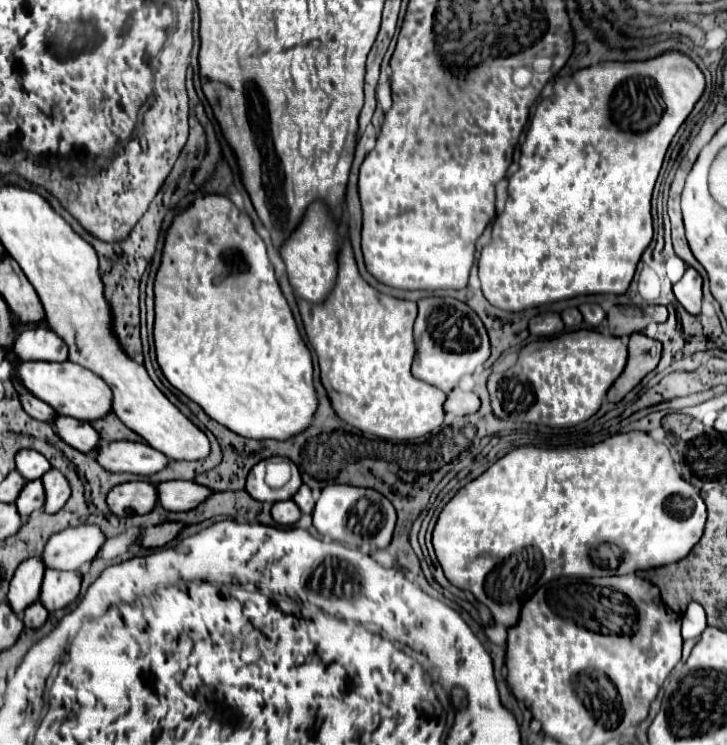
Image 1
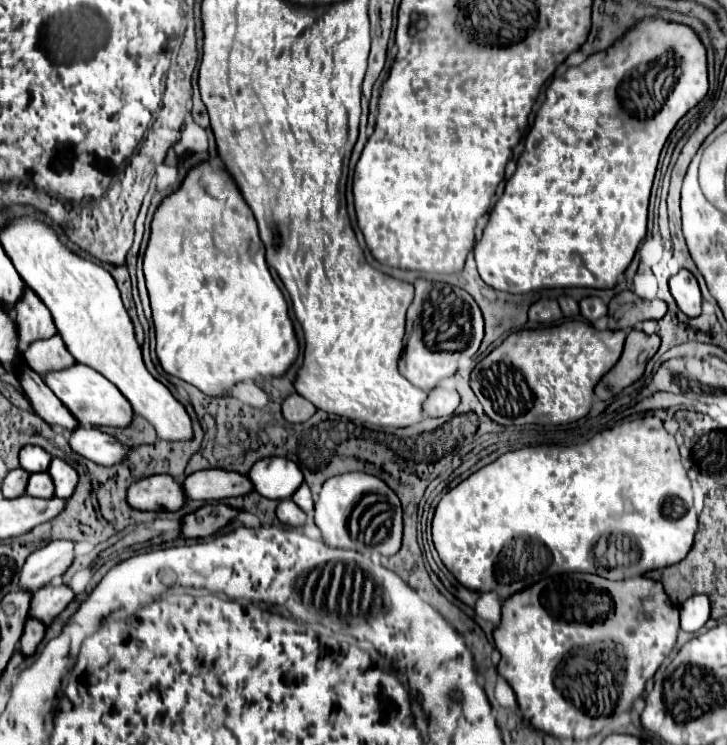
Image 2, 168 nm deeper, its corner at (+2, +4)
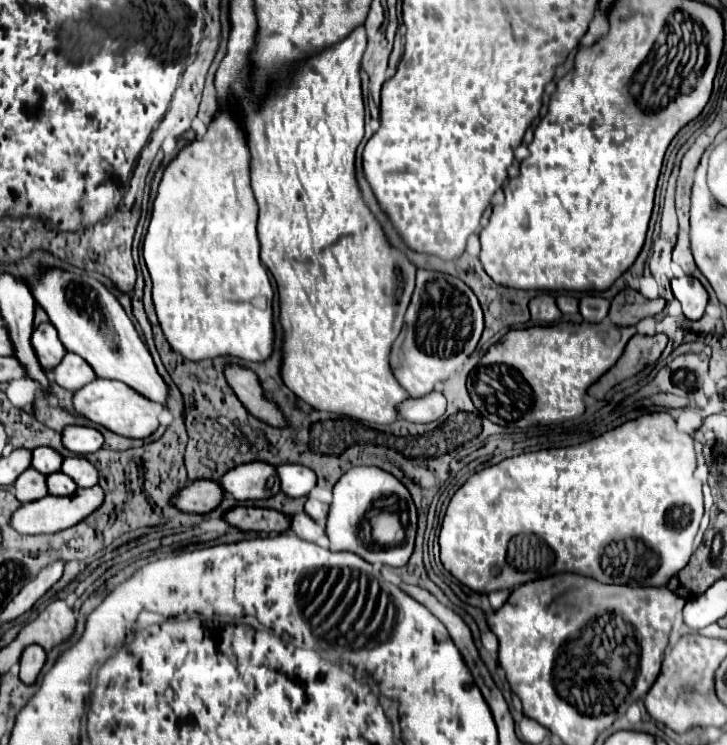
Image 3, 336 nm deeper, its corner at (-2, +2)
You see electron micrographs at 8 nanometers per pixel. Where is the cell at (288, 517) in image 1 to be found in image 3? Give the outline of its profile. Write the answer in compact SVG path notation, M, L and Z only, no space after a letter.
M297 513L291 517L291 529L295 531L295 535L299 535L305 541L315 543L321 535L323 535L323 527L313 521L307 513Z

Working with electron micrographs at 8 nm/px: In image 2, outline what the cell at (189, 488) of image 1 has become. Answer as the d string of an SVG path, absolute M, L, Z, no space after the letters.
M205 469L183 479L187 499L227 499L253 491L249 475L241 475L225 469Z

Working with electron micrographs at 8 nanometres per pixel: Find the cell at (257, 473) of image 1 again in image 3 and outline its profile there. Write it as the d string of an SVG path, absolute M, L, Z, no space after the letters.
M279 465L277 477L287 497L305 497L317 485L315 473L303 465Z

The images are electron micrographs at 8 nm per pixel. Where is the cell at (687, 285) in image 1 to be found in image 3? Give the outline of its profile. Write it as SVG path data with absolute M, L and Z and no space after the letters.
M679 277L671 281L675 299L683 305L683 315L691 321L703 317L707 307L707 291L695 277Z

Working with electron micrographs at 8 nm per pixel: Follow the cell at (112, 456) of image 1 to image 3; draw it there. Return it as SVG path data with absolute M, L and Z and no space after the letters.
M65 427L63 445L77 455L89 455L103 447L103 435L93 427Z

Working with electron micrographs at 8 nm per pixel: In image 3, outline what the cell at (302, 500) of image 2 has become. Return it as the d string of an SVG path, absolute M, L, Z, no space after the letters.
M311 495L307 497L307 501L305 501L305 513L307 513L311 519L315 519L319 525L325 525L327 511L329 511L329 505L321 503L319 499L315 499L315 497L311 497Z

